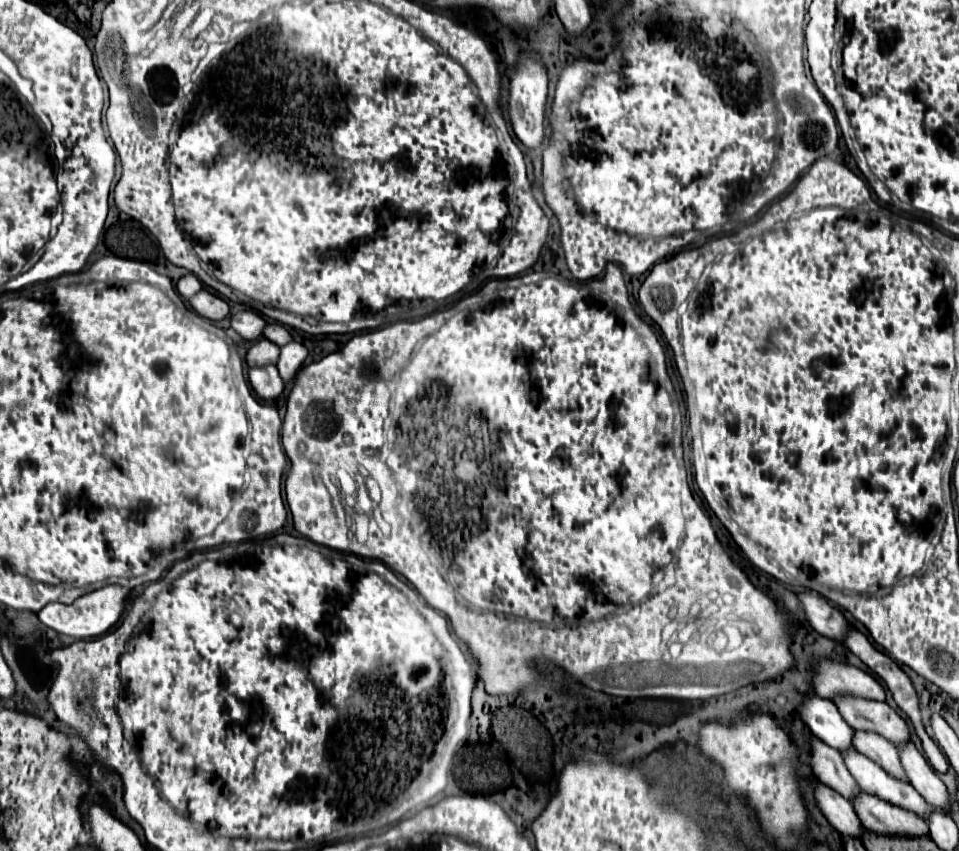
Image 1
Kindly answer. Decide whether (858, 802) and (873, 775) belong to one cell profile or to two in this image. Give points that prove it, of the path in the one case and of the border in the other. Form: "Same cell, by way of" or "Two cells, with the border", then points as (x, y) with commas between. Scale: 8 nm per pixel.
Two cells, with the border (862, 792), (873, 794), (875, 797), (882, 798), (885, 801), (892, 802), (893, 805), (900, 806), (901, 809), (910, 810), (911, 813), (915, 813)

